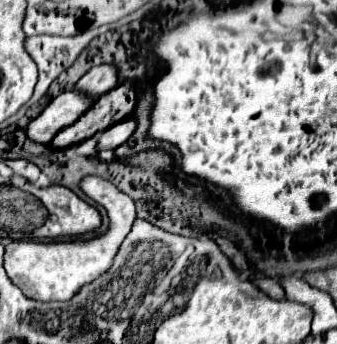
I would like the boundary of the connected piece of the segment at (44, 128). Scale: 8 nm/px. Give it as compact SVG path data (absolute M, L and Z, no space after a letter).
M68 89L54 97L50 105L28 125L26 135L36 143L50 143L64 127L70 127L94 103L96 97L76 89Z

